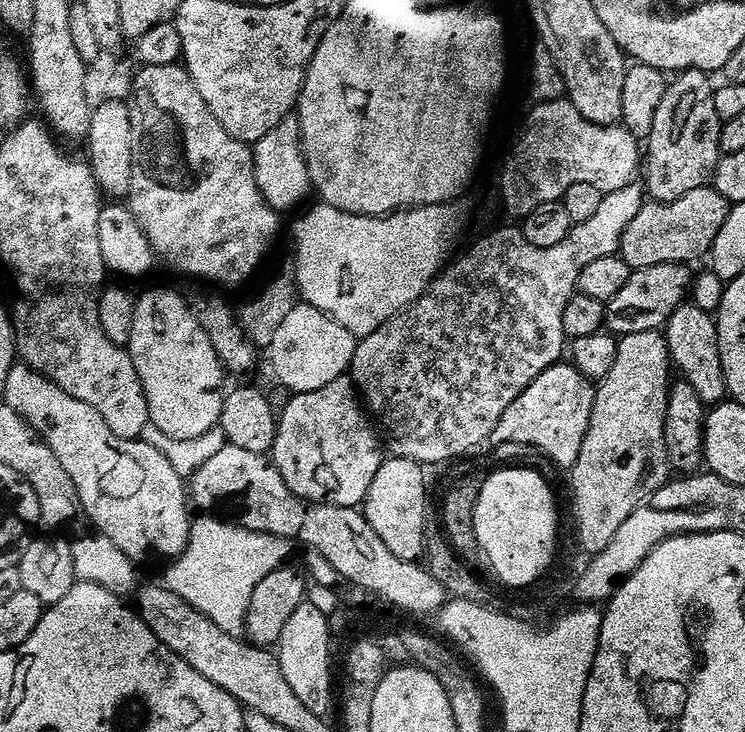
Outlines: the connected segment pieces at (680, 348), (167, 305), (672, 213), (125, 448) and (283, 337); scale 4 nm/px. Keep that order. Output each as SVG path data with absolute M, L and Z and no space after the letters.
M684 302L667 322L666 339L671 363L675 367L677 364L684 371L681 372L683 379L687 380L700 399L705 402L719 401L725 395L726 385L720 361L720 347L716 345L715 319L693 302Z
M148 288L139 293L126 347L146 394L149 421L162 434L186 440L219 425L226 395L220 387L226 369L185 297L183 300L172 288Z
M708 188L696 189L684 194L682 198L670 204L654 202L640 208L638 214L632 220L632 225L627 232L624 232L620 240L619 255L625 264L632 270L641 270L654 265L683 263L688 264L690 260L696 260L711 251L713 242L719 234L721 221L712 220L714 214L712 210L713 191Z
M23 362L13 363L6 374L6 382L2 385L3 403L10 405L25 422L30 425L40 438L54 450L54 458L62 462L62 470L70 474L70 482L74 482L74 490L80 499L83 515L93 524L99 535L105 536L114 546L133 562L141 562L151 552L160 548L160 536L164 545L160 552L169 558L179 557L182 548L176 540L183 541L188 535L190 515L188 516L189 501L186 499L186 484L180 475L170 466L166 454L162 450L154 450L142 438L123 440L106 426L102 414L94 410L94 406L86 406L86 402L78 402L66 390L62 390L52 380L47 380L38 374L30 365Z
M299 301L274 330L266 352L270 354L270 364L277 380L295 394L320 389L339 379L351 367L353 344L352 332L345 330L328 313Z

